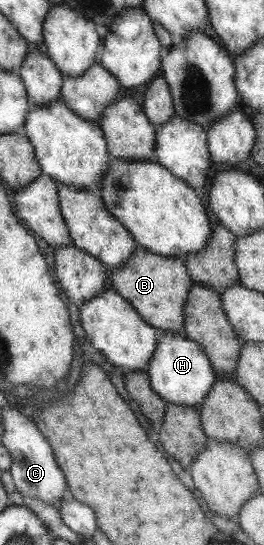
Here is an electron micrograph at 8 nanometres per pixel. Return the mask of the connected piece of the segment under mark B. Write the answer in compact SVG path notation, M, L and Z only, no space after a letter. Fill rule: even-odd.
M140 246L131 255L129 261L122 262L122 266L114 268L110 272L110 285L114 291L119 292L137 311L147 324L153 325L157 331L168 330L178 332L185 325L185 303L189 297L189 291L193 287L193 281L185 267L184 260L174 257L154 255Z

